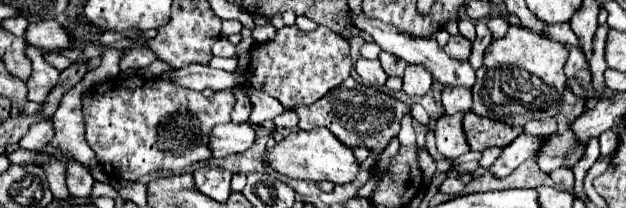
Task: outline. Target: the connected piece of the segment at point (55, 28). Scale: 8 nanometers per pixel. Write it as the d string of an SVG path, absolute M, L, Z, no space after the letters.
M55 19L31 23L25 31L25 41L41 51L63 51L69 45L67 33Z

